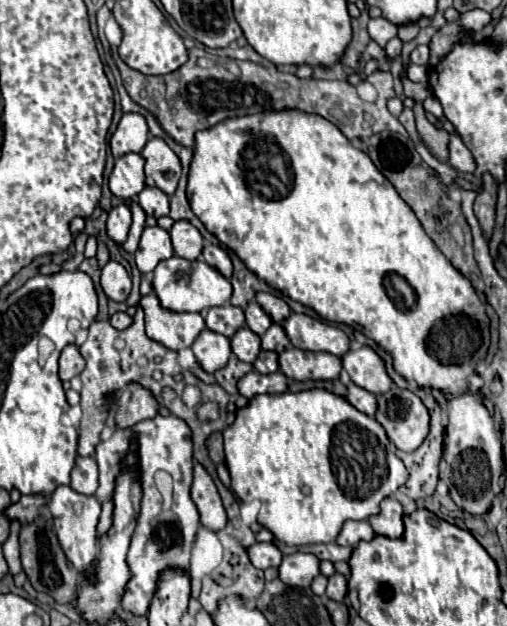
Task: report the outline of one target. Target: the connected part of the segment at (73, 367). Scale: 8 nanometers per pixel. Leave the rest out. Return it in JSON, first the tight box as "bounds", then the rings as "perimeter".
{"bounds":[59,344,85,382],"perimeter":[[[75,344],[65,346],[63,352],[61,352],[61,356],[59,356],[59,378],[63,382],[71,380],[73,376],[81,374],[83,368],[85,368],[85,360],[79,354],[79,348]]]}

